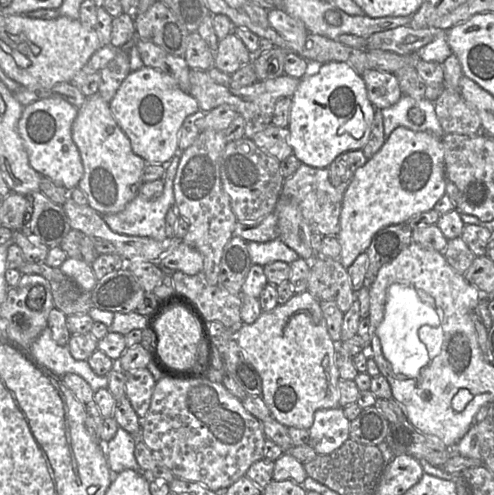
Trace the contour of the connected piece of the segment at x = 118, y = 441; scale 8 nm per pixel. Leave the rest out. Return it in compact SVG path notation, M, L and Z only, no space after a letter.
M119 427L106 447L106 460L109 469L115 473L120 473L126 469L140 472L134 456L135 445L135 438Z

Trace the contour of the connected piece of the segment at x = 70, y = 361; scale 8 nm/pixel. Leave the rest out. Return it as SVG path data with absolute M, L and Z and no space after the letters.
M48 327L31 344L28 351L35 363L57 376L76 374L82 377L94 392L102 388L107 389L108 377L97 375L88 361L74 359L68 346L60 346L54 341Z

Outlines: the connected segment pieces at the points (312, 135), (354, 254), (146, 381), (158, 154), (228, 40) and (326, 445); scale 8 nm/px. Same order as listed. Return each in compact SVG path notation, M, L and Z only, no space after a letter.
M327 62L320 64L313 72L306 74L291 97L289 114L289 140L293 155L304 165L312 168L328 168L340 154L362 150L369 140L374 117L374 105L369 101L365 83L346 62Z
M397 127L385 140L380 150L356 170L350 185L344 192L340 230L337 234L341 247L339 262L347 269L361 253L366 252L378 231L390 225L405 224L413 216L434 209L437 201L445 193L442 140L428 132L417 132L405 127Z
M147 367L135 369L127 373L125 396L129 399L140 419L145 417L149 409L152 392L156 382L157 381Z
M147 66L128 74L109 106L117 124L130 139L133 152L149 164L164 164L172 159L179 149L178 132L185 118L199 110L197 100L183 92L172 76Z
M233 32L218 42L214 66L222 72L231 75L250 61L251 52Z
M340 406L318 410L309 428L310 446L317 455L332 453L349 438L350 423Z

